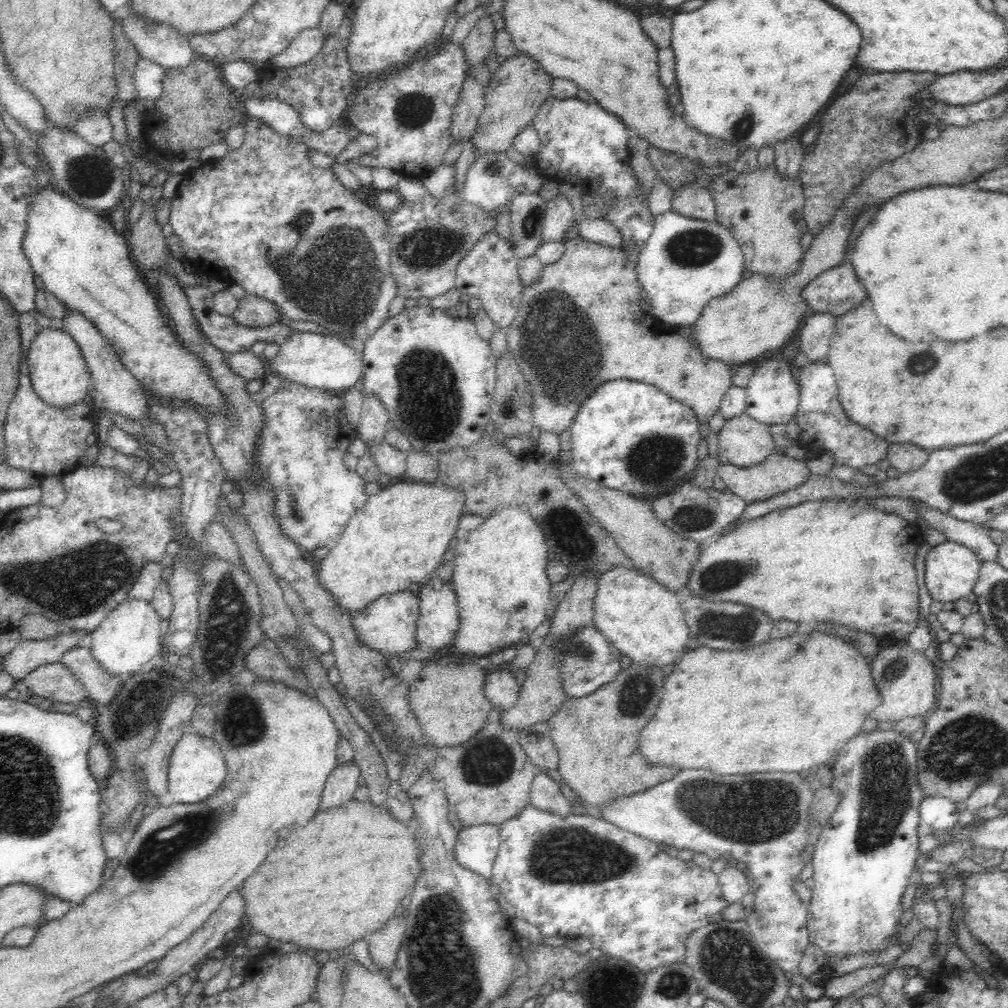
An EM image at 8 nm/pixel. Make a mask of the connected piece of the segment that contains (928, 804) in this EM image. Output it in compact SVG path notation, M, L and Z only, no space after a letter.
M926 797L919 809L919 823L927 828L948 830L957 823L955 804L944 797Z

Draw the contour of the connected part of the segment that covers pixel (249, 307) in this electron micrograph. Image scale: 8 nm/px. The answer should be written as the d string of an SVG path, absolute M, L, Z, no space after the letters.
M245 295L239 299L237 310L230 314L236 324L247 328L264 328L277 323L280 311L268 300Z

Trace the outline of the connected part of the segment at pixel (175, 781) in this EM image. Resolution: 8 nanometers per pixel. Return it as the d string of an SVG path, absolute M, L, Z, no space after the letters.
M196 732L184 733L174 748L170 758L170 768L168 772L168 804L196 804L206 800L216 791L222 788L226 780L227 765L224 760L224 754L220 751L216 741L213 738L199 736Z

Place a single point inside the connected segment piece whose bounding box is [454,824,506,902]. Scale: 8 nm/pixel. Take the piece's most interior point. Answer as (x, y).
(476, 846)

